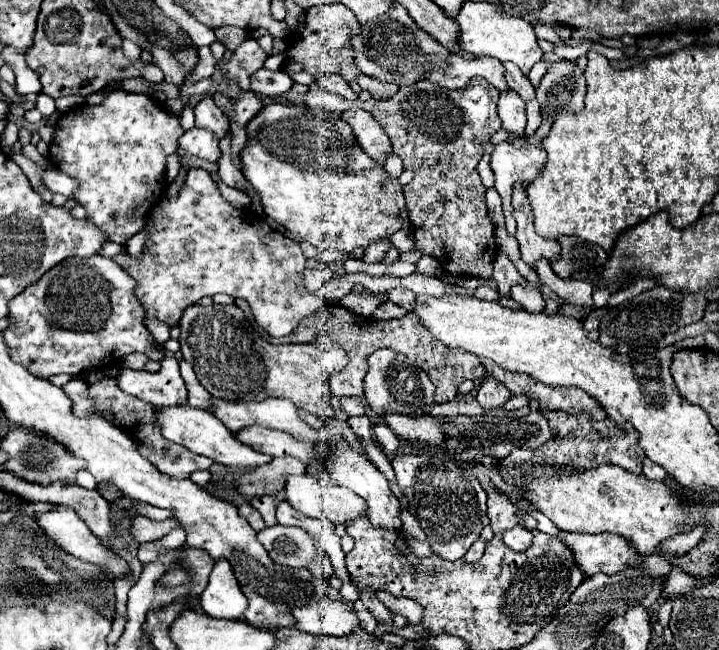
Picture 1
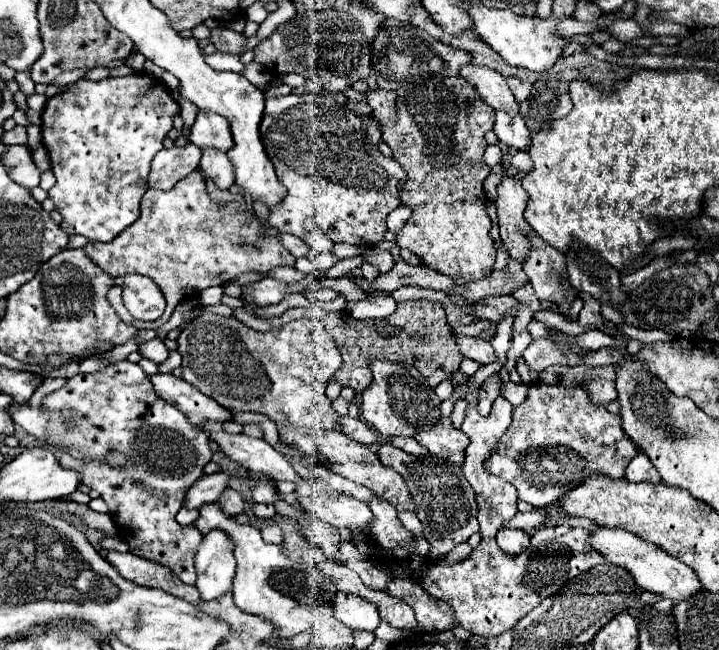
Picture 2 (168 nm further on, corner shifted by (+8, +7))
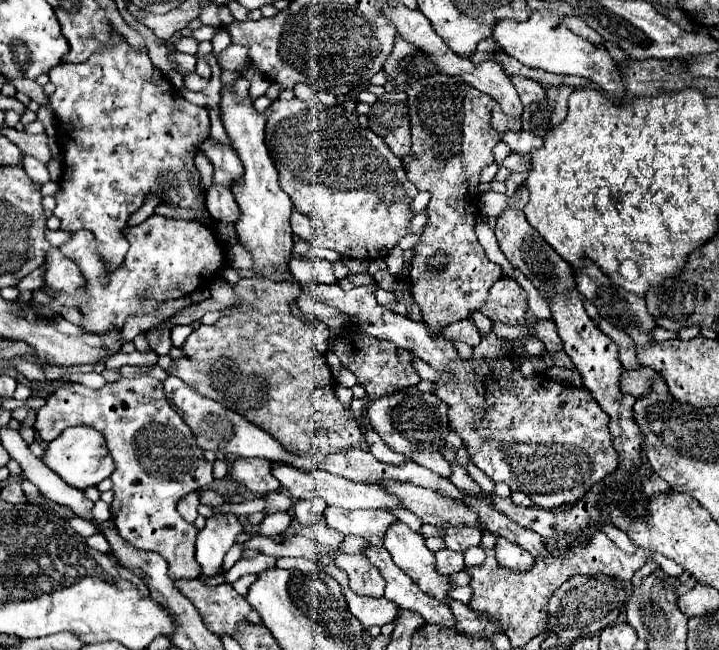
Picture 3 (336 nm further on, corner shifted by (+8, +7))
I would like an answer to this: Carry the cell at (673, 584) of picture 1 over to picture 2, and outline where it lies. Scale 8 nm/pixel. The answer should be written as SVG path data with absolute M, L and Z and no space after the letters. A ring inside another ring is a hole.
M597 527L595 531L589 533L587 541L597 553L605 557L607 563L625 567L645 591L663 595L665 599L671 599L671 601L681 601L695 595L699 589L703 589L699 577L695 577L695 571L691 571L691 567L687 567L677 557L665 553L655 543L643 541L635 533L629 533L625 529L615 529L615 527Z

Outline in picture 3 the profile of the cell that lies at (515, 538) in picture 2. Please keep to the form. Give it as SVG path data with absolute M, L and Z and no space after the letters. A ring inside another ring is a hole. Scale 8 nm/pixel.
M499 537L495 545L495 557L497 563L511 571L529 571L535 565L535 559L525 549L519 549L519 545Z

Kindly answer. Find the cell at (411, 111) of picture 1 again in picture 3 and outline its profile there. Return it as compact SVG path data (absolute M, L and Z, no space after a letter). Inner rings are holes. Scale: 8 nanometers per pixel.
M443 73L419 79L411 85L407 95L413 149L411 155L403 159L403 167L407 179L415 183L419 191L431 193L427 205L429 221L415 247L417 255L411 269L411 293L429 327L429 335L439 337L449 323L469 317L473 309L479 309L489 287L503 275L501 267L487 259L475 235L475 223L479 217L479 173L493 163L491 149L501 141L499 133L489 125L491 109L497 101L471 85L465 85L457 77ZM435 251L447 253L449 265L443 271L431 273L425 263Z

